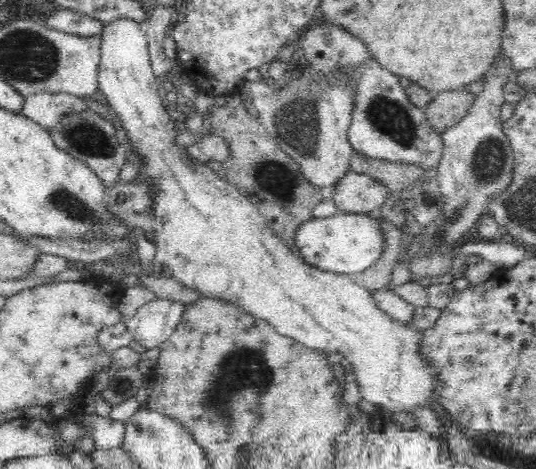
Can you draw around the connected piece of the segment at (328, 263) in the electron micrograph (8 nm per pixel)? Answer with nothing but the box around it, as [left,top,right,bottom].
[296,211,388,274]

